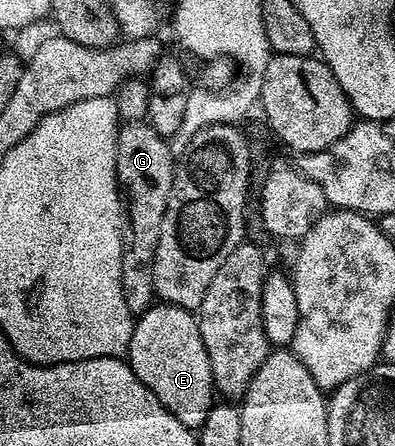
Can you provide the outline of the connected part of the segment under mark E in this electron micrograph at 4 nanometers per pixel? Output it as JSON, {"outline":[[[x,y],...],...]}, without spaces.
{"outline":[[[153,304],[148,307],[145,314],[135,319],[126,361],[129,368],[138,376],[150,392],[171,414],[182,424],[199,428],[204,425],[206,416],[214,404],[214,387],[212,385],[212,373],[210,372],[210,360],[206,356],[206,344],[202,344],[202,332],[197,315],[186,308],[178,308],[167,304]]]}

